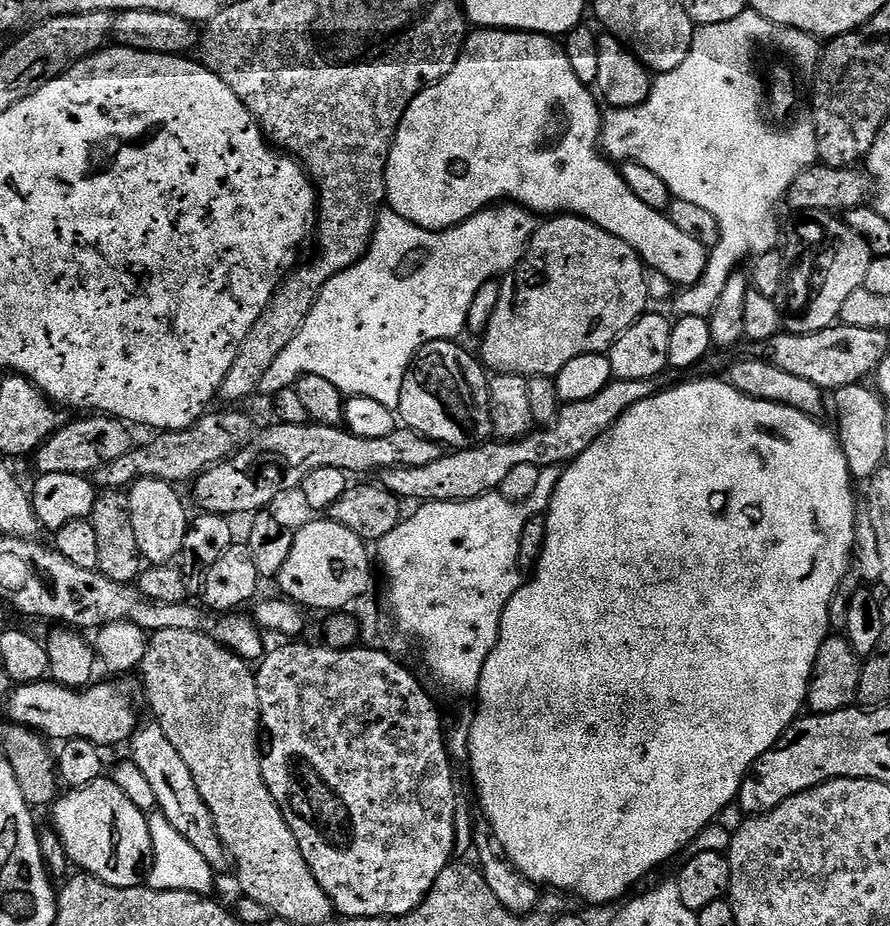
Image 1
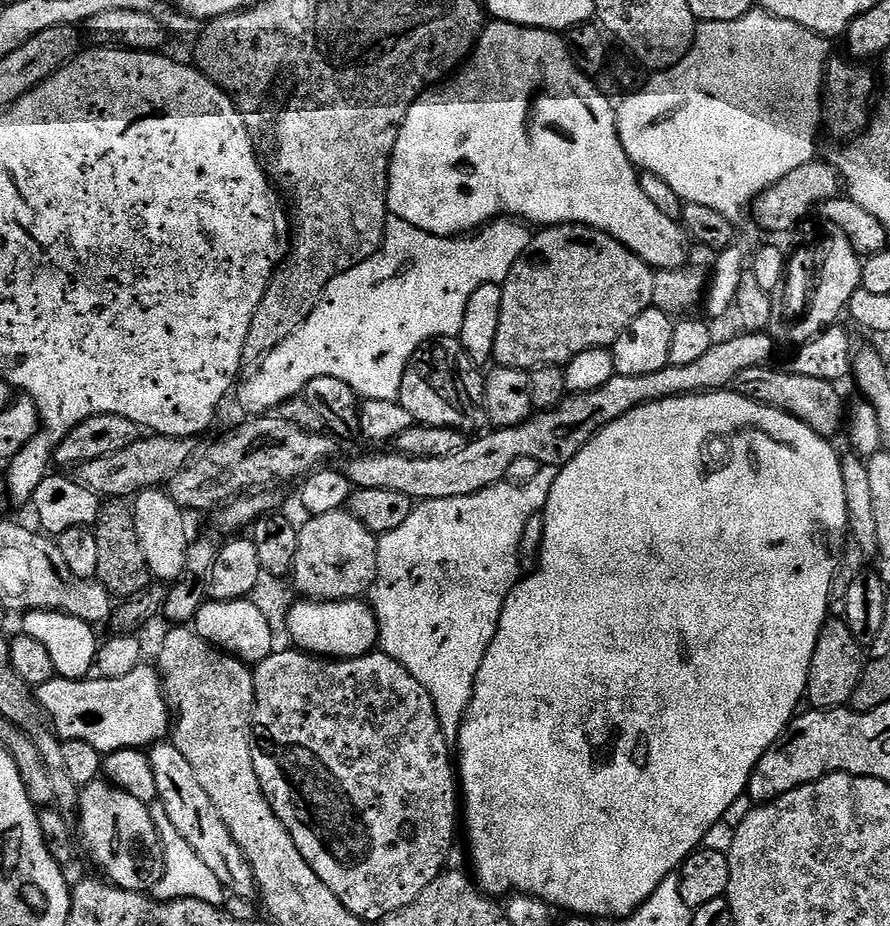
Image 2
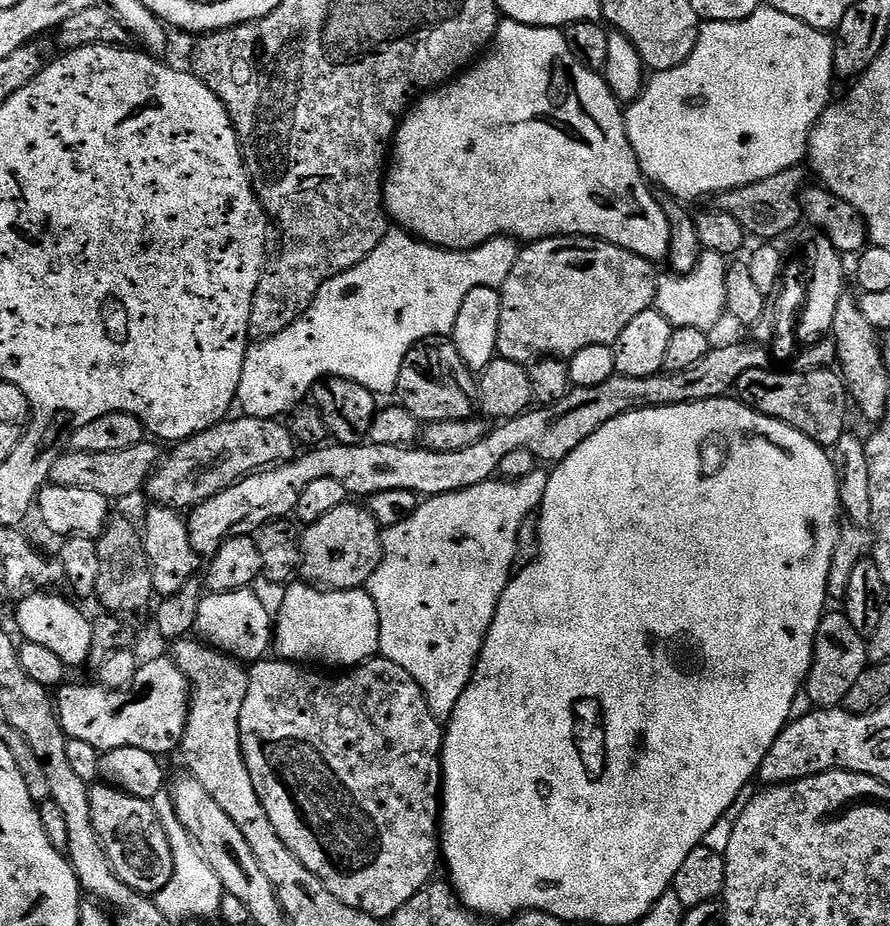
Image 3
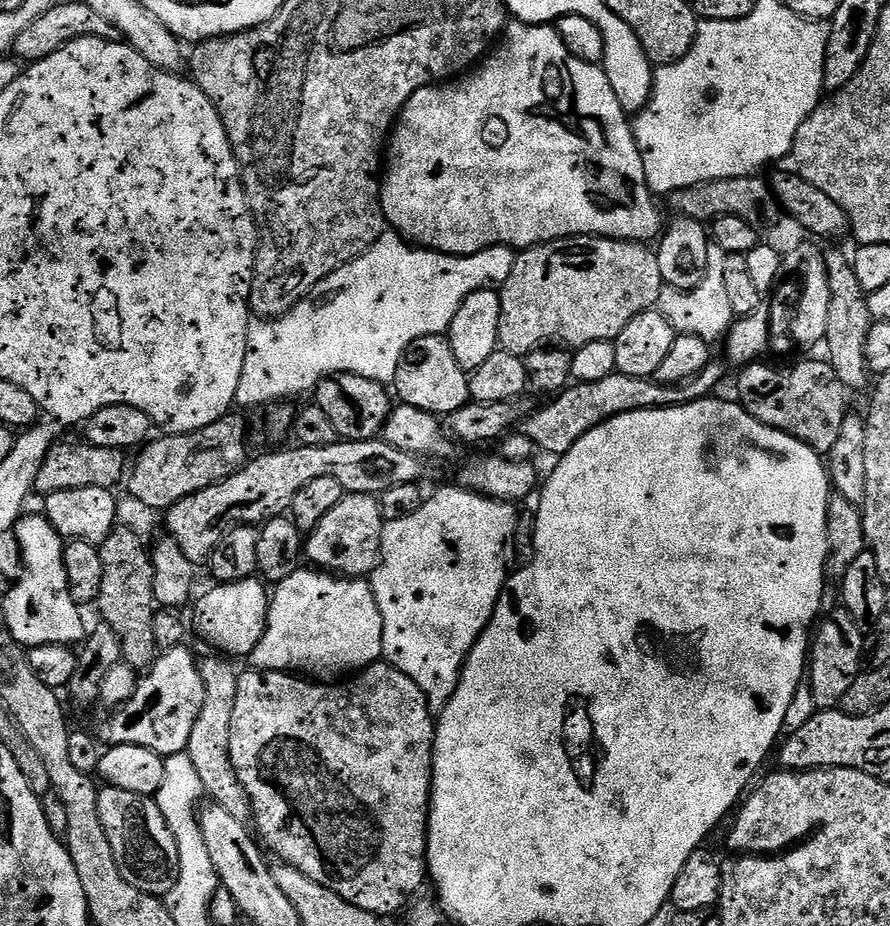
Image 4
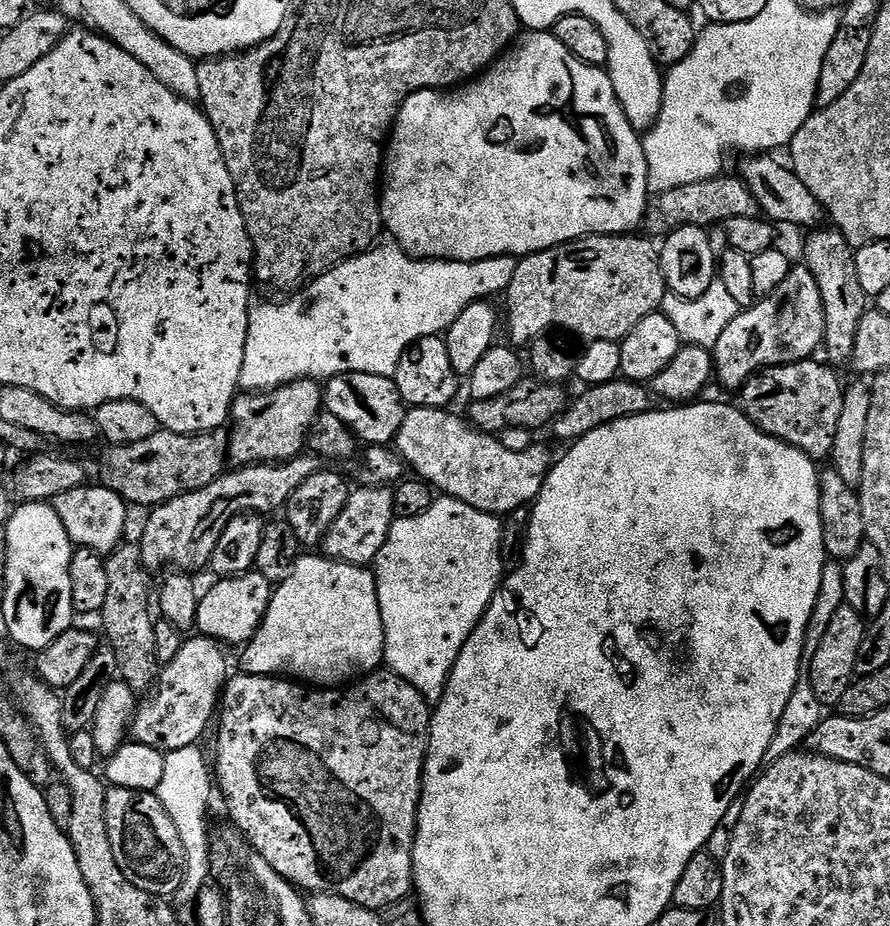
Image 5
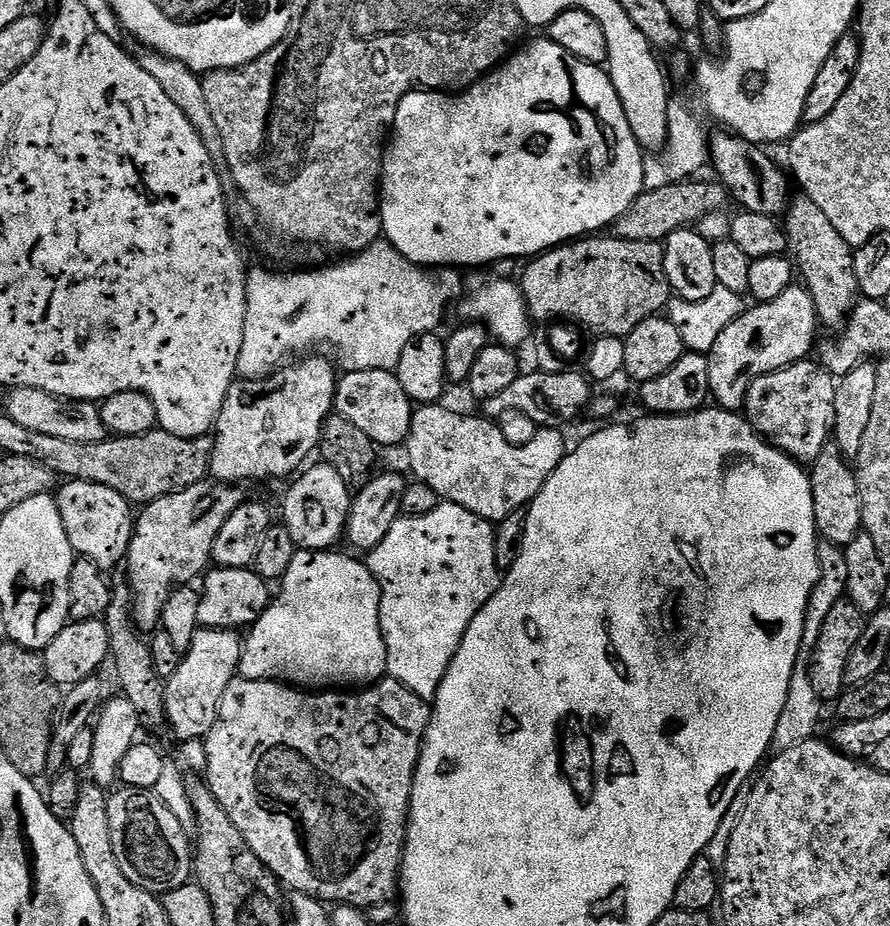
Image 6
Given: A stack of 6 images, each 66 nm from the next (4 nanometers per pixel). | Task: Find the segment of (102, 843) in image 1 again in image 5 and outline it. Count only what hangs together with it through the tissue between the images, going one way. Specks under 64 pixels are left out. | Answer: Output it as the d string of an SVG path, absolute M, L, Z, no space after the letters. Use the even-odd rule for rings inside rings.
M136 786L109 787L106 830L110 830L110 846L114 846L114 858L118 858L122 874L126 874L138 890L165 898L175 897L186 870L186 850L182 850L178 829L170 822L170 814L166 814L155 792L141 792Z

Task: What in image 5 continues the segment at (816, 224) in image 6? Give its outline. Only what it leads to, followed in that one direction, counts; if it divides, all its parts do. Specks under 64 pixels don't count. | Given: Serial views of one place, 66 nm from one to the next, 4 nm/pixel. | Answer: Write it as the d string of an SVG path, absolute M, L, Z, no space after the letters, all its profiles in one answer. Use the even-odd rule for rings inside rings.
M824 226L819 230L807 233L808 241L804 244L803 263L812 271L818 282L818 290L822 290L822 304L826 310L826 334L823 347L828 348L827 359L833 365L841 366L856 355L856 339L865 312L869 311L870 298L858 283L858 266L856 254L849 242L837 232L835 227Z

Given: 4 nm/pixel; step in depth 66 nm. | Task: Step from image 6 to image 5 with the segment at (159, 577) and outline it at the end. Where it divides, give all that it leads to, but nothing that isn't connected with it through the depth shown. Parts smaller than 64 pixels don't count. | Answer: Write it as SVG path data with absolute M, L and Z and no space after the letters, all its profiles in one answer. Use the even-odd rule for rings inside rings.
M301 454L279 464L240 466L225 471L223 476L210 482L210 486L202 486L202 490L187 492L156 505L147 513L144 533L138 537L142 562L152 574L168 569L196 574L199 568L207 569L212 562L214 546L218 546L218 538L222 538L222 530L226 530L235 516L243 512L269 514L279 508L281 511L298 486L321 468L321 461L312 454Z

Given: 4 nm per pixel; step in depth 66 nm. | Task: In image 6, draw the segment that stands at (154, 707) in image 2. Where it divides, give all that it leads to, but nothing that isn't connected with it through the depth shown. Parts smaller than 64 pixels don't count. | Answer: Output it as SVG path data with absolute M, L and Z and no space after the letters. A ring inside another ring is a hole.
M200 628L194 634L194 642L190 642L187 652L180 658L180 665L174 678L166 681L166 717L167 727L172 727L172 732L180 742L185 740L204 740L218 718L218 710L222 702L222 694L226 694L226 686L236 679L240 671L240 655L244 649L242 636L239 631L230 628Z

